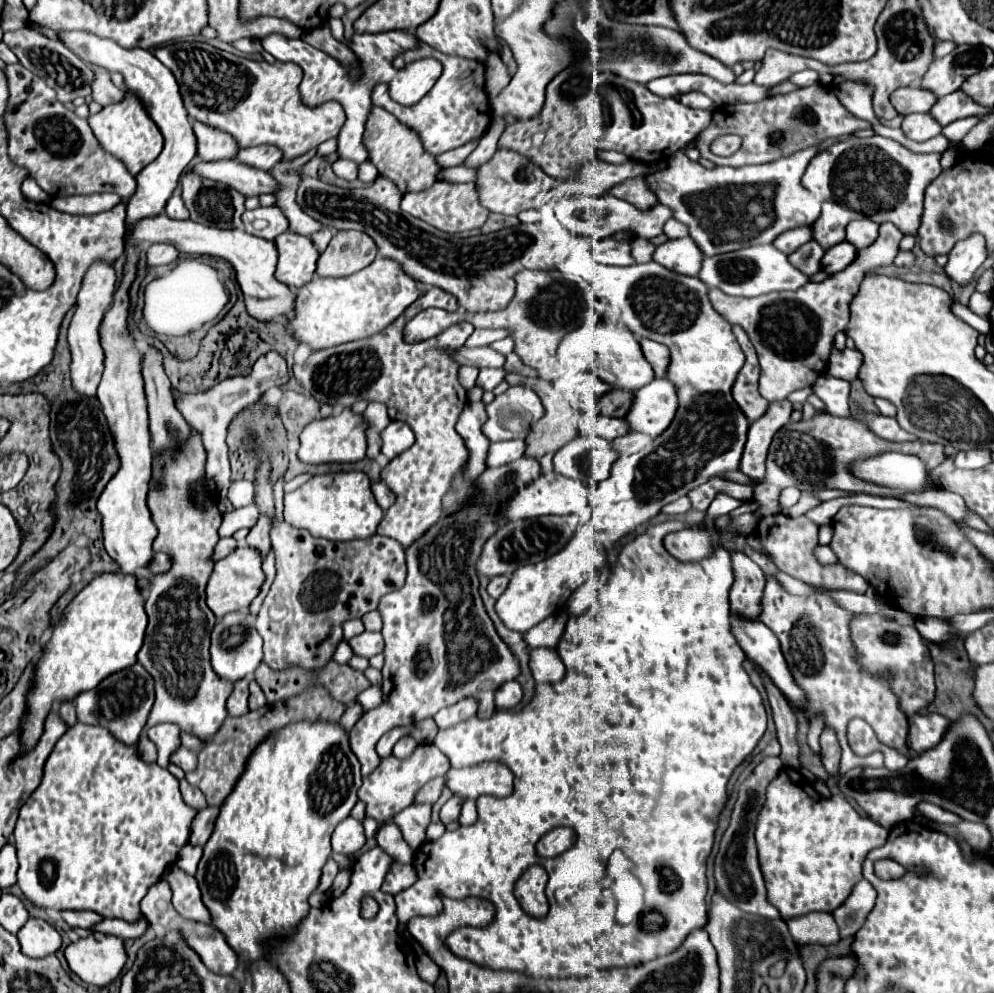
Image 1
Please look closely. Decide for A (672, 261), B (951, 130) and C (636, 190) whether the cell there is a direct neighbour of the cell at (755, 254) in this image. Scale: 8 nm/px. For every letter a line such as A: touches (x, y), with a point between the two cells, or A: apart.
A: touches (700, 266)
B: apart
C: apart

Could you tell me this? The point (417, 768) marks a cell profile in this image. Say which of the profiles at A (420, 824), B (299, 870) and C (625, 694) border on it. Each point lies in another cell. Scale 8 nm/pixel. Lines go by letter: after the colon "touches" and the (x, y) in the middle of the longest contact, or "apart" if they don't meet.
A: touches (401, 810)
B: touches (359, 788)
C: touches (442, 752)

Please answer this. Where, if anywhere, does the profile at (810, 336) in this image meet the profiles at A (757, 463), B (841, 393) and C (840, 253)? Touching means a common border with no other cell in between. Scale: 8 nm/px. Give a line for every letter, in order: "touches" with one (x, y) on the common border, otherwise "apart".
A: touches (778, 400)
B: touches (816, 378)
C: touches (846, 266)

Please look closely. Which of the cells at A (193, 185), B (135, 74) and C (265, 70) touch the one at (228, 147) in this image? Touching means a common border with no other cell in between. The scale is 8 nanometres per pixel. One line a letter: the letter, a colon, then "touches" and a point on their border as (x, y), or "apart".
A: apart
B: touches (195, 138)
C: touches (219, 130)

